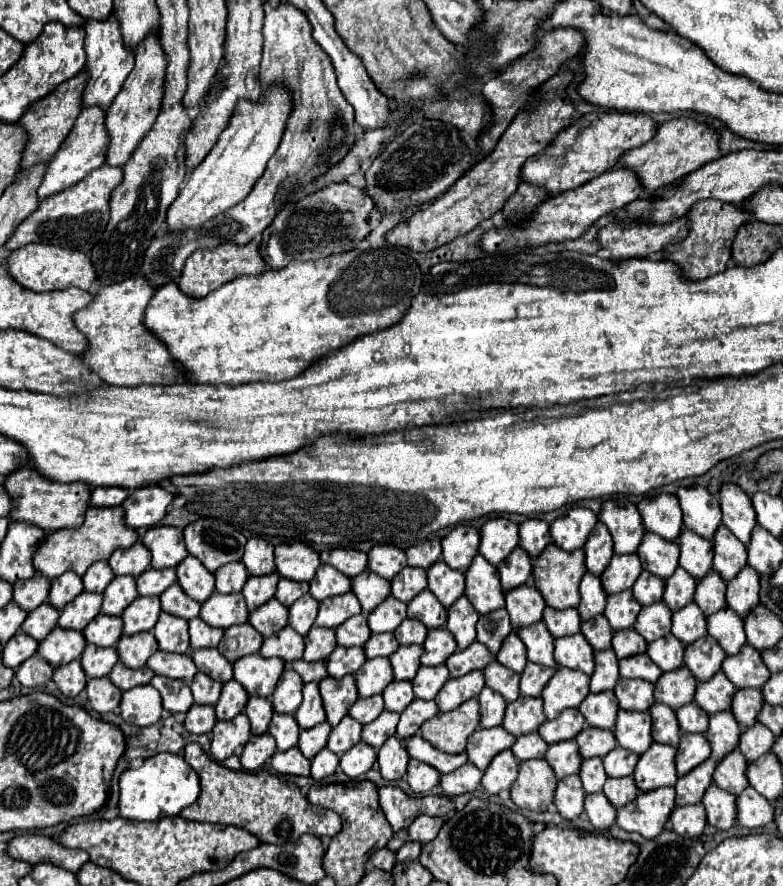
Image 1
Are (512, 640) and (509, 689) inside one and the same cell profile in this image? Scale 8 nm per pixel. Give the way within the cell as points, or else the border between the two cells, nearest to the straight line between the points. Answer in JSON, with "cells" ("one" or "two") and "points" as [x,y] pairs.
{"cells":"two","points":[[496,660],[499,663],[501,663],[501,665],[504,665],[505,667],[508,667],[510,670],[515,671],[515,673],[520,674]]}

